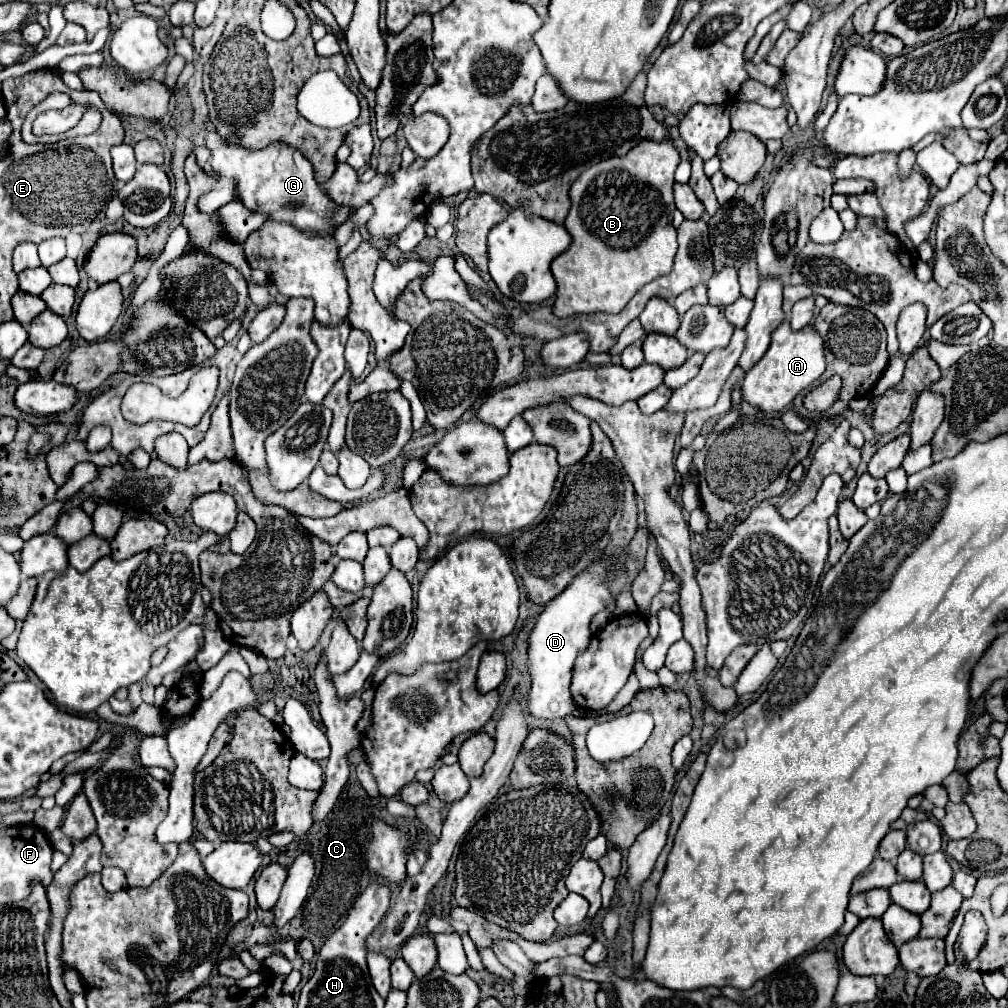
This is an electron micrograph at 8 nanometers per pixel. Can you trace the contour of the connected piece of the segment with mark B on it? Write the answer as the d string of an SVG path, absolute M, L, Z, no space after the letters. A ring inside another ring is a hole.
M670 139L642 141L630 149L624 157L610 157L588 169L570 189L572 209L564 221L572 235L572 245L558 259L552 261L552 275L556 279L556 303L552 313L556 317L568 317L576 313L620 313L636 291L672 271L676 255L676 229L672 225L674 213L674 171L680 163L680 155Z

